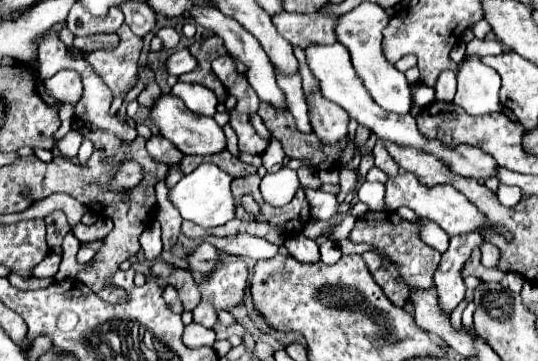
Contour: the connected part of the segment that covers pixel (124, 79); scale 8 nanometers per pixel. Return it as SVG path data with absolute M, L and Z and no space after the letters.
M122 24L118 28L118 36L120 44L116 48L96 50L86 58L110 86L114 96L120 96L132 82L136 82L138 58L142 52L142 38L132 34L130 26Z

